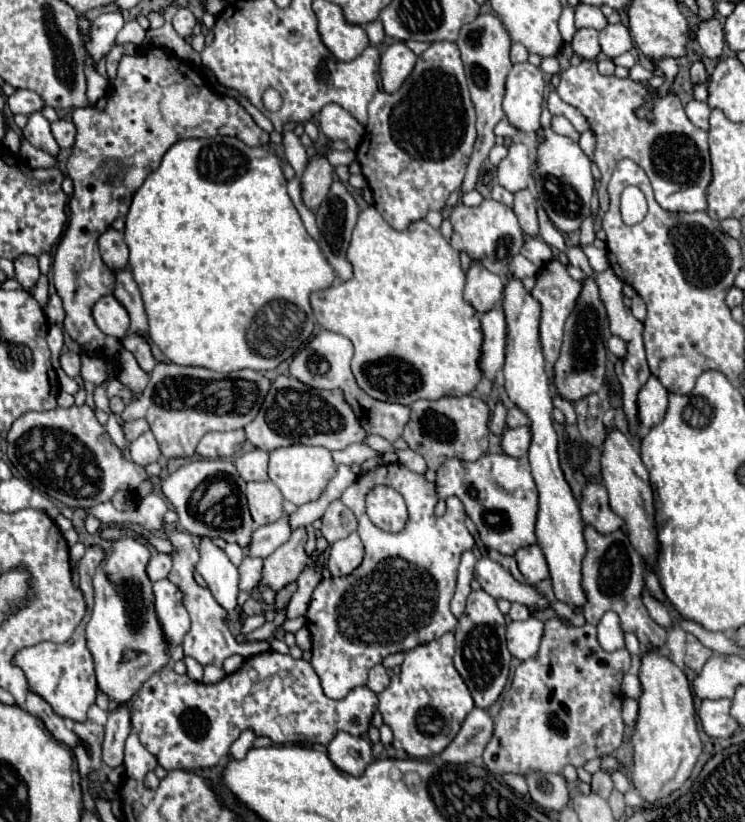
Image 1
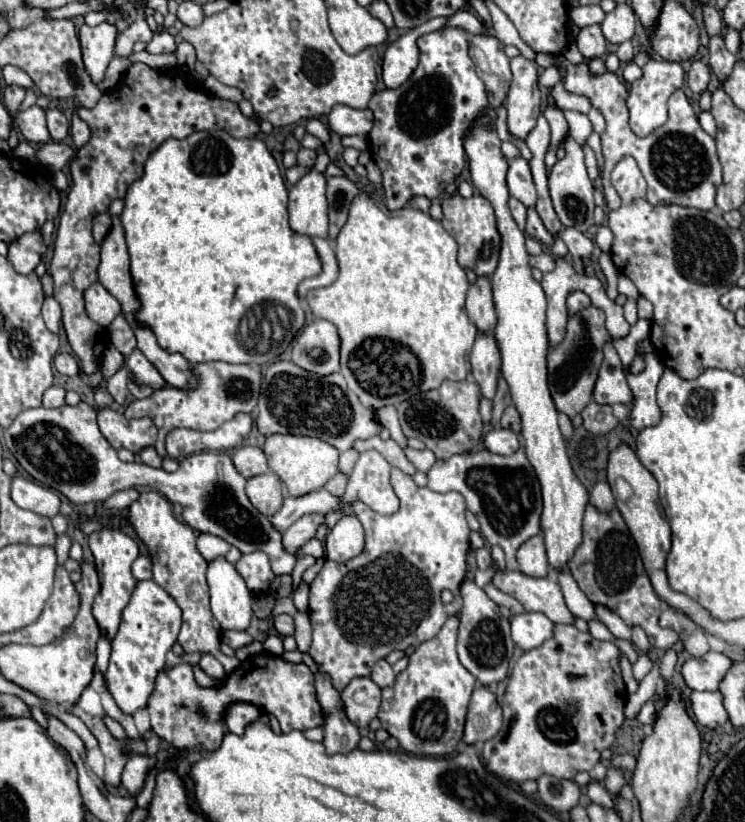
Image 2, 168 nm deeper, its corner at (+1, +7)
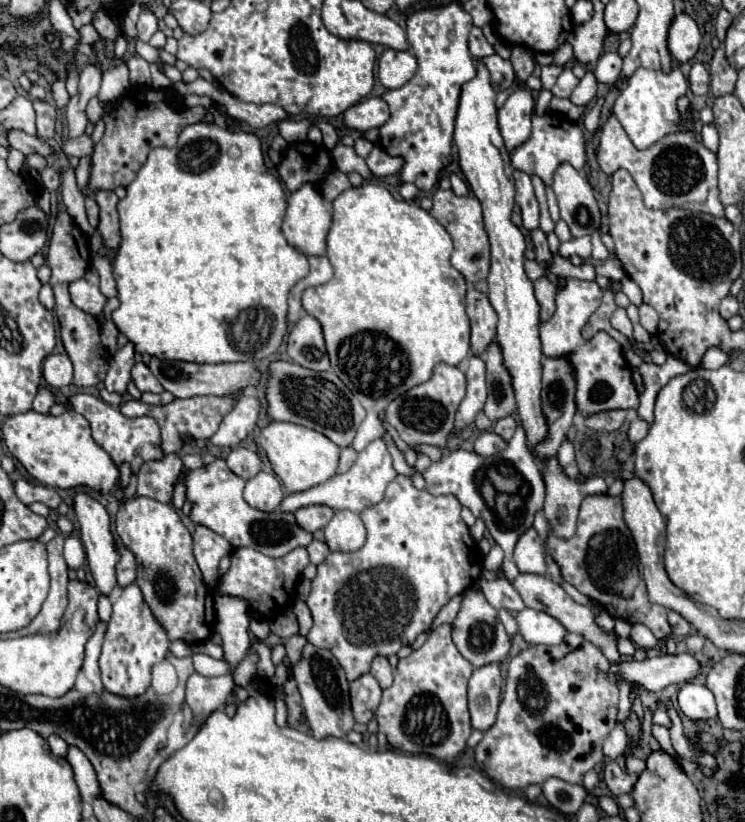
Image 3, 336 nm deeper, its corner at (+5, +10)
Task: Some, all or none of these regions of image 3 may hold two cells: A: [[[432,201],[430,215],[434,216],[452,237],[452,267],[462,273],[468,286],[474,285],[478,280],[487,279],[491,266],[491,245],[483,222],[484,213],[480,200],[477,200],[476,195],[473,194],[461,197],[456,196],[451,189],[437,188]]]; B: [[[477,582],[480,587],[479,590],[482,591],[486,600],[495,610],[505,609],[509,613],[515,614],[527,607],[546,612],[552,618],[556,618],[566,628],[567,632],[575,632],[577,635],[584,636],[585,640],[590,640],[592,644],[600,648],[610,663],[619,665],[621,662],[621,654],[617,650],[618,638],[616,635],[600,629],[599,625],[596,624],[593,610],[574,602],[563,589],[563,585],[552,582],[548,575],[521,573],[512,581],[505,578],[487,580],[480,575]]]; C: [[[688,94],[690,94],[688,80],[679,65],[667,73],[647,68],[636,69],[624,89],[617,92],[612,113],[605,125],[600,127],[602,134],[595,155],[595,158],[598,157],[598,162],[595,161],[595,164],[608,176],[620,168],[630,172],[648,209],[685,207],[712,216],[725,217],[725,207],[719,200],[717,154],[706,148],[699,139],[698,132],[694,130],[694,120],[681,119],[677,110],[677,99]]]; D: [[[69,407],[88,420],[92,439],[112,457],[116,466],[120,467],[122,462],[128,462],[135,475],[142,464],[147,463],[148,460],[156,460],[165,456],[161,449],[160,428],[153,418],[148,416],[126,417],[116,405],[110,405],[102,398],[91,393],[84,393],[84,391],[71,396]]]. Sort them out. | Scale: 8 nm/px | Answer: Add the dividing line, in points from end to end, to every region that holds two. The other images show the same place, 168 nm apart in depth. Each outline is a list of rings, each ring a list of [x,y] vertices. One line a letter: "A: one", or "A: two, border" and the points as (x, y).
A: one
B: two, border (511, 581), (511, 585), (519, 593), (525, 606)
C: two, border (612, 112), (625, 134), (639, 149), (647, 147), (682, 125), (693, 129)
D: one

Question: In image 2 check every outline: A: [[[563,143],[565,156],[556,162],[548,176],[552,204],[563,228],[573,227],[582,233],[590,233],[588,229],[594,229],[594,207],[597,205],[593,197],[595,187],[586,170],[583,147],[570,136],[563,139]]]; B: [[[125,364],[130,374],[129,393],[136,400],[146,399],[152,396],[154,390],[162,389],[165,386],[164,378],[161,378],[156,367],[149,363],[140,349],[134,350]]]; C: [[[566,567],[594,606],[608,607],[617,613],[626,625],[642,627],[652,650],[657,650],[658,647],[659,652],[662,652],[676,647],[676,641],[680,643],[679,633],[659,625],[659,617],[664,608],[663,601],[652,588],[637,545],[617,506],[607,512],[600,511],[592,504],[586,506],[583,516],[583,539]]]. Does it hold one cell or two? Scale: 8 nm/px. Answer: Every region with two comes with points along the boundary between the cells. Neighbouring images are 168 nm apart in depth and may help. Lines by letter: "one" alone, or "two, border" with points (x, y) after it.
A: one
B: two, border (130, 376), (137, 385), (147, 385), (153, 390)
C: one

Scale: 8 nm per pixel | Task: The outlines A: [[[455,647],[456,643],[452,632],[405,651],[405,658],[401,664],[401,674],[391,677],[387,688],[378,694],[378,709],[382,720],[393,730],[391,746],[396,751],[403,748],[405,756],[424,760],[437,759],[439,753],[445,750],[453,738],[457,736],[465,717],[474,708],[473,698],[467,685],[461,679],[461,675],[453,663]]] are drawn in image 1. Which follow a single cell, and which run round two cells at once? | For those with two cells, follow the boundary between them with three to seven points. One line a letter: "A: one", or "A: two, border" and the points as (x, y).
A: one

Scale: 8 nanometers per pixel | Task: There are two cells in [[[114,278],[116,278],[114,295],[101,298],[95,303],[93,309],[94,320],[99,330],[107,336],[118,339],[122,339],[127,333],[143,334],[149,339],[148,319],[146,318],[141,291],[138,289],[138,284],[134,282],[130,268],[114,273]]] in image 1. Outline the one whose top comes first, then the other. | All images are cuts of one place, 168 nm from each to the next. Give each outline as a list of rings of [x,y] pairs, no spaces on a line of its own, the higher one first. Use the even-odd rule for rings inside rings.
[[[130,268],[114,273],[114,278],[116,278],[114,296],[129,312],[128,333],[143,334],[149,339],[148,319],[146,318],[141,291],[138,289],[138,284],[134,282]]]
[[[107,295],[97,301],[93,313],[95,323],[103,334],[122,339],[128,333],[129,312],[114,295]]]

